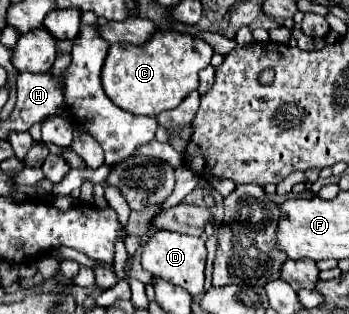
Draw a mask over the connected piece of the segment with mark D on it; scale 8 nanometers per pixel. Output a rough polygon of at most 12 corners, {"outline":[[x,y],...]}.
{"outline":[[160,230],[142,268],[192,296],[204,288],[202,238]]}

